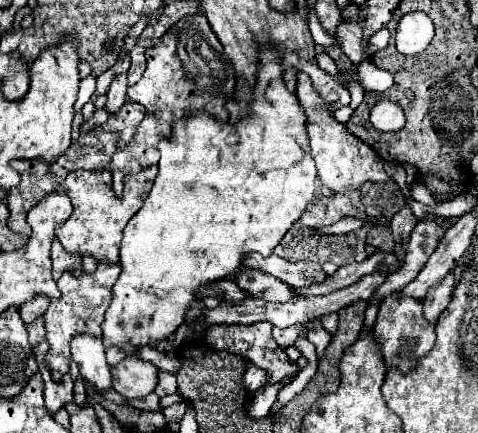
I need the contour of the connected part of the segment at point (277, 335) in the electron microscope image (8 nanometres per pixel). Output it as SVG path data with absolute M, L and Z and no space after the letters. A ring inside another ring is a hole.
M295 324L295 326L289 326L287 330L281 330L279 327L273 327L273 338L279 346L291 346L291 344L295 344L295 338L297 338L297 334L307 334L307 328L309 328L309 324L303 324L303 326L299 326L299 324Z

